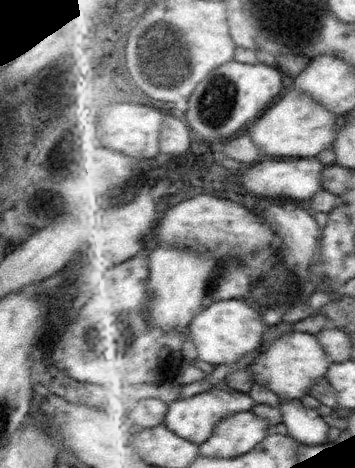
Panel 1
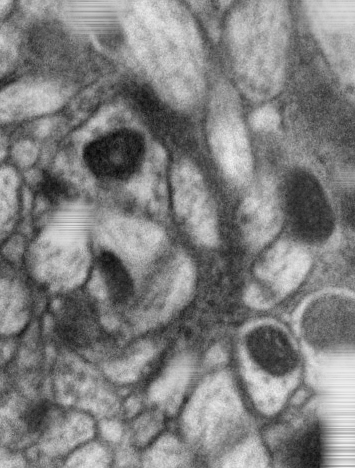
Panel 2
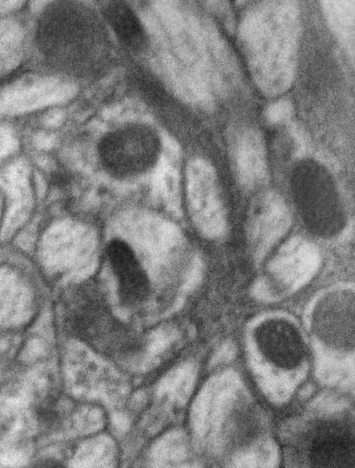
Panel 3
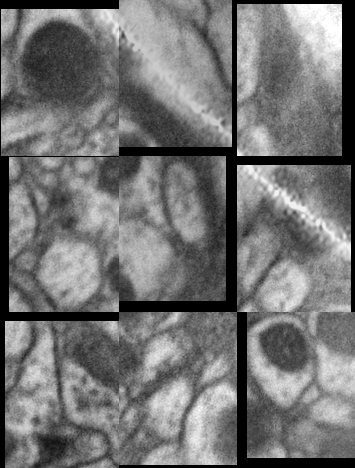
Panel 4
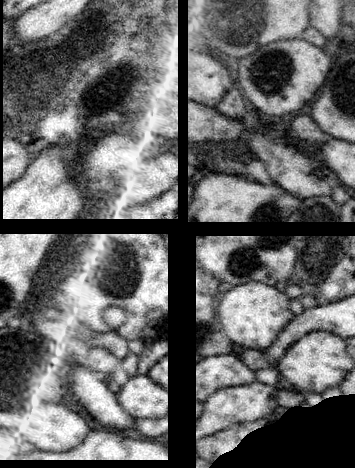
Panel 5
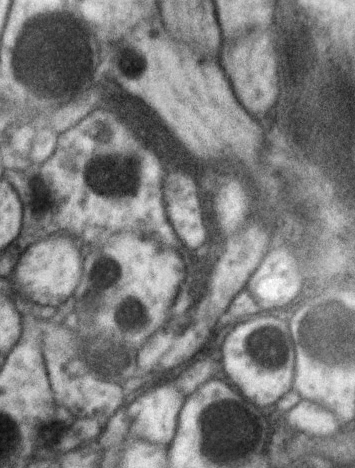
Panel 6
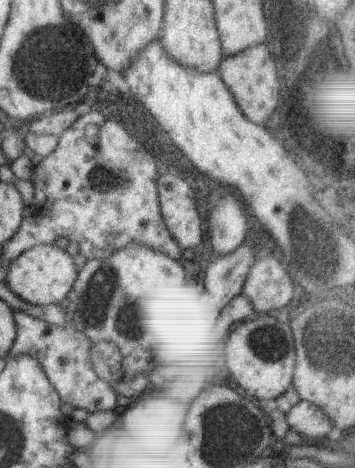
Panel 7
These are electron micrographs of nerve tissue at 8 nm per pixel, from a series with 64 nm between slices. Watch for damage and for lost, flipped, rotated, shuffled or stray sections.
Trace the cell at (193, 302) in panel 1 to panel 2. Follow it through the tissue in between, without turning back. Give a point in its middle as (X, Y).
(126, 245)

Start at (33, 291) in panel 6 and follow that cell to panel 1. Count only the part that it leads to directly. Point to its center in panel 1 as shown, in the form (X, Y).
(227, 330)

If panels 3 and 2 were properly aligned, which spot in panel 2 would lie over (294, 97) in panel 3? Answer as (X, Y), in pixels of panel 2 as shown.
(279, 104)

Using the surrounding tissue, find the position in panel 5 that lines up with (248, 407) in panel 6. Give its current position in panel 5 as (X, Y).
(332, 76)

